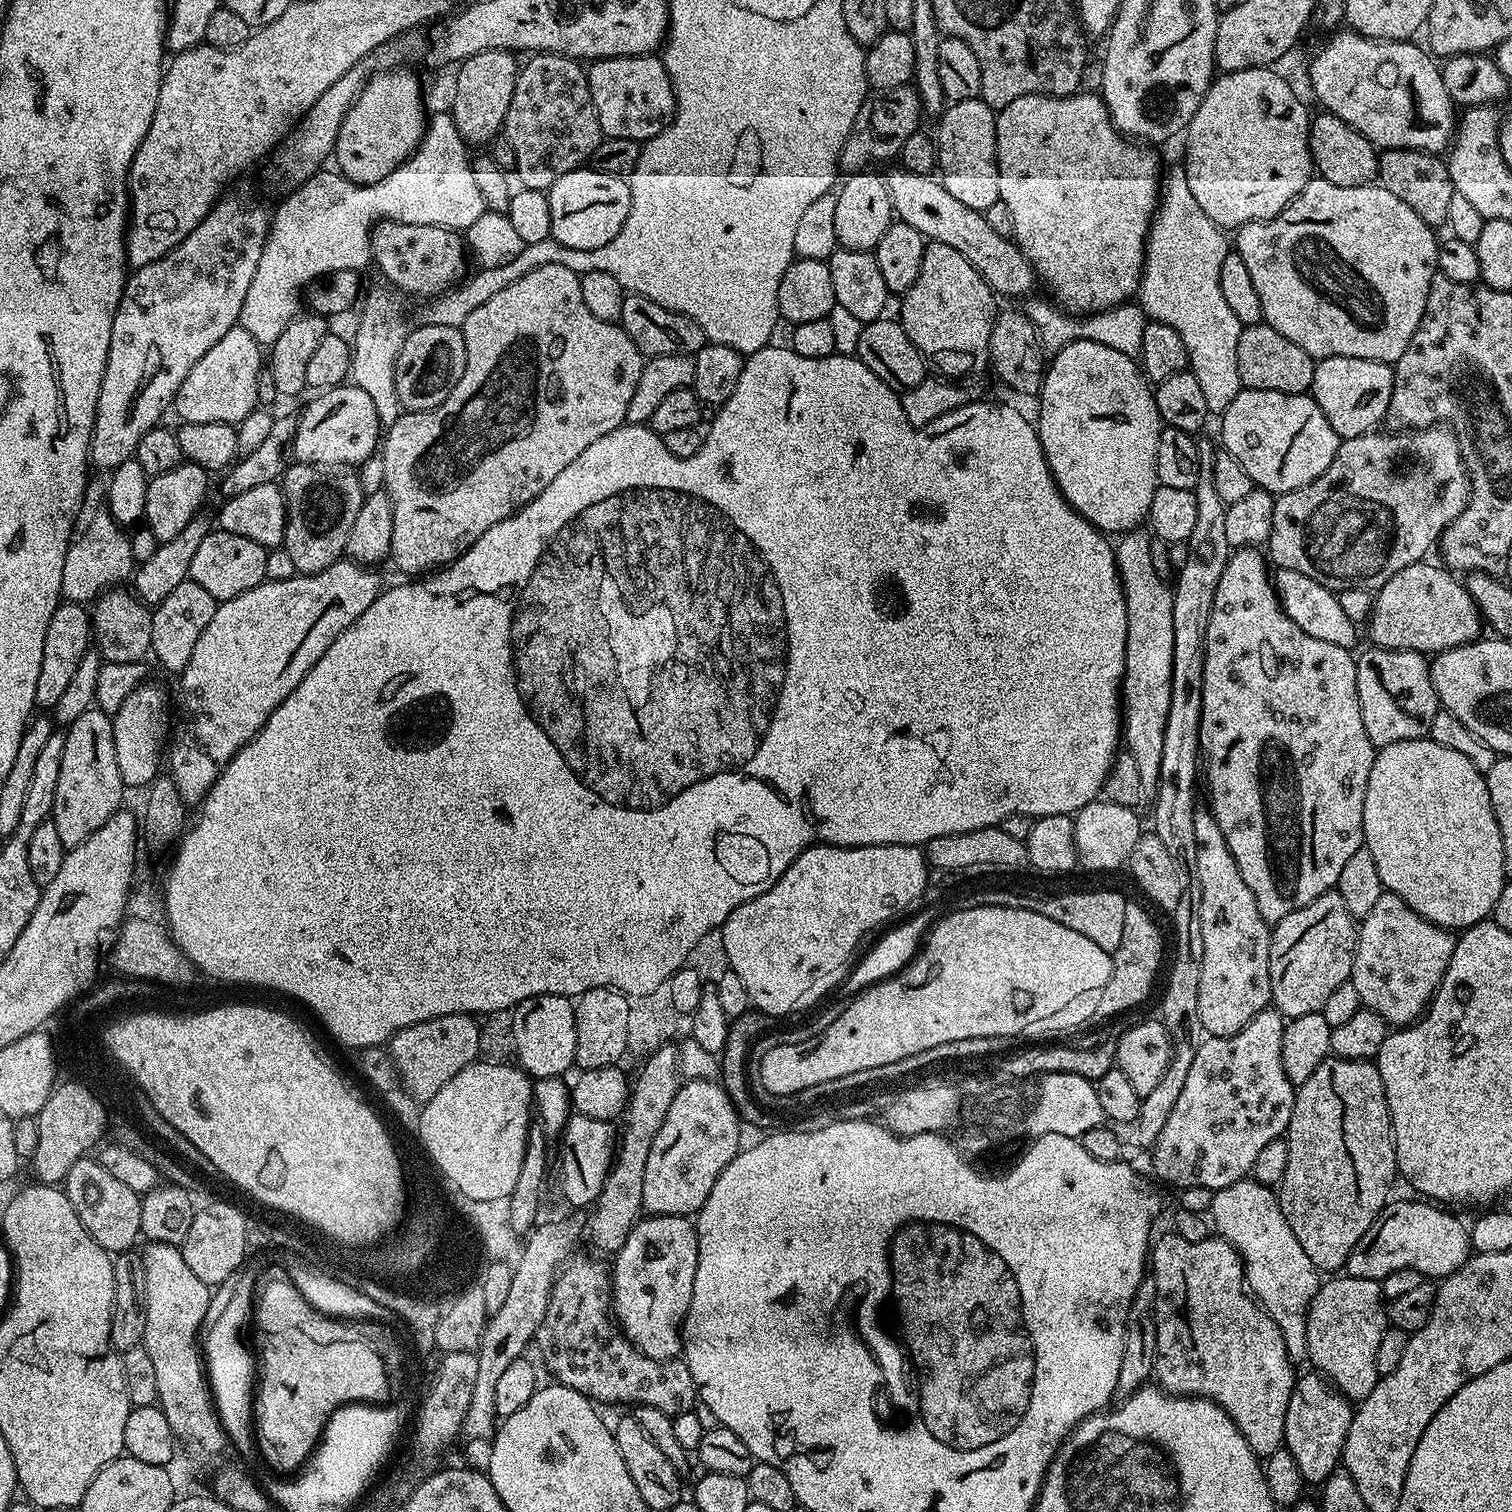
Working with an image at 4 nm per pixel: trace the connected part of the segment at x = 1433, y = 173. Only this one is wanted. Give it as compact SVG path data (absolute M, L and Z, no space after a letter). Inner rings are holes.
M1386 148L1379 153L1376 171L1380 187L1402 198L1402 202L1406 202L1406 206L1410 206L1410 210L1422 218L1422 222L1434 230L1439 229L1439 224L1440 227L1447 225L1446 210L1457 190L1452 185L1447 163L1439 155L1413 148Z

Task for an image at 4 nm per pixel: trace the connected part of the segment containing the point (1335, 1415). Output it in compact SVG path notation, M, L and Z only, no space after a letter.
M1308 1370L1305 1376L1303 1373L1297 1379L1294 1390L1290 1394L1290 1406L1286 1406L1284 1447L1290 1450L1290 1454L1294 1454L1294 1462L1298 1462L1298 1470L1302 1470L1305 1485L1323 1485L1324 1480L1330 1478L1330 1474L1341 1463L1353 1411L1353 1401L1349 1400L1347 1396L1343 1396L1328 1377L1320 1375L1315 1370Z

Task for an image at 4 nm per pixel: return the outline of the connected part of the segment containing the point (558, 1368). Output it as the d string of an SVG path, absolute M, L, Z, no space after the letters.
M577 1255L569 1259L560 1269L556 1281L552 1284L546 1312L536 1331L535 1347L540 1347L540 1356L548 1367L551 1379L564 1384L570 1390L578 1390L578 1394L587 1396L597 1405L628 1404L635 1406L645 1404L654 1406L654 1410L662 1410L662 1414L674 1417L683 1412L691 1412L698 1401L696 1383L690 1374L688 1365L683 1359L651 1360L646 1358L626 1339L620 1331L615 1319L610 1315L610 1289L612 1277L609 1265L600 1260L587 1260Z

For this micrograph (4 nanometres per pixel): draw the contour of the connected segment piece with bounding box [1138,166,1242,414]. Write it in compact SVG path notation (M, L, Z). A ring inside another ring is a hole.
M1183 167L1167 169L1166 183L1162 188L1160 203L1156 209L1156 214L1152 218L1152 227L1148 230L1148 242L1144 246L1144 275L1140 278L1140 286L1138 289L1138 303L1144 312L1148 315L1149 321L1157 320L1166 326L1174 326L1174 330L1178 330L1178 335L1182 337L1182 343L1186 345L1186 354L1188 355L1188 368L1198 378L1198 383L1202 385L1202 391L1206 398L1206 406L1209 413L1222 414L1230 406L1230 402L1236 400L1237 394L1242 390L1240 379L1238 378L1238 338L1240 337L1240 324L1237 315L1230 310L1229 303L1226 302L1225 295L1222 294L1222 288L1219 286L1219 278L1221 277L1222 264L1226 259L1226 254L1230 250L1230 240L1226 237L1225 229L1222 229L1210 219L1206 214L1206 210L1202 210L1202 206L1198 206L1198 201L1194 199L1194 194L1190 190L1190 182L1186 182L1186 174Z

